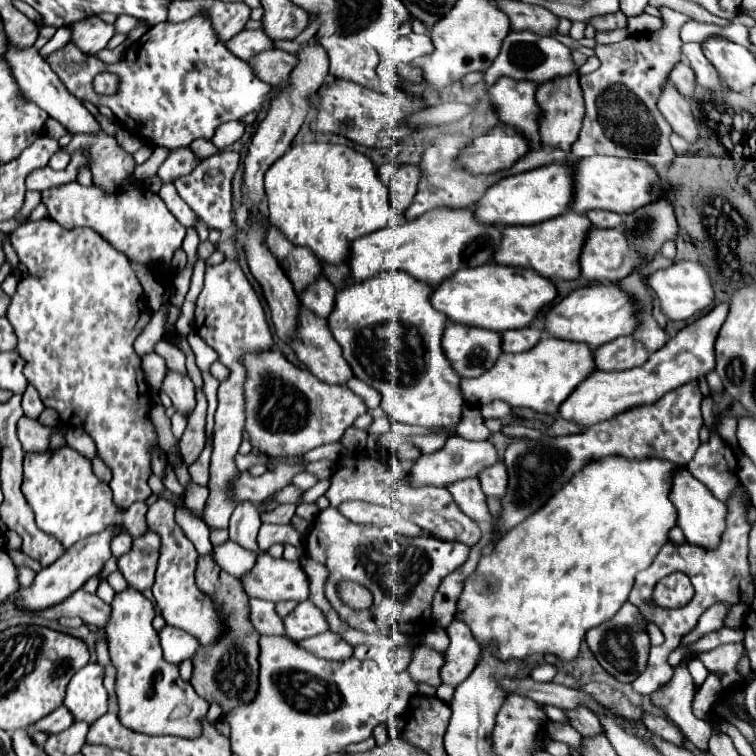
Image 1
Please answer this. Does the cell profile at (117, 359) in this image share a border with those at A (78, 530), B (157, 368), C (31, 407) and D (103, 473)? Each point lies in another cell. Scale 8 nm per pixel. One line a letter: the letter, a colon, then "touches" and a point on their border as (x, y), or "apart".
A: touches (113, 498)
B: touches (144, 376)
C: touches (38, 394)
D: touches (107, 466)

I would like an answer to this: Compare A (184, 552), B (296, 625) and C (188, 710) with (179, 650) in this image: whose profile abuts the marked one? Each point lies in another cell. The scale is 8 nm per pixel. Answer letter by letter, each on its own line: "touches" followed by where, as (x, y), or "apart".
A: touches (185, 631)
B: apart
C: touches (162, 652)

